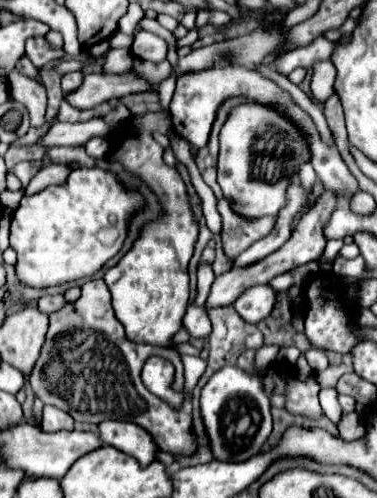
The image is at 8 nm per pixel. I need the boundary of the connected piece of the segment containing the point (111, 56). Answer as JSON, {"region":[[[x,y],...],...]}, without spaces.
{"region":[[[130,48],[111,49],[103,65],[106,73],[124,73],[133,67],[133,55]]]}

